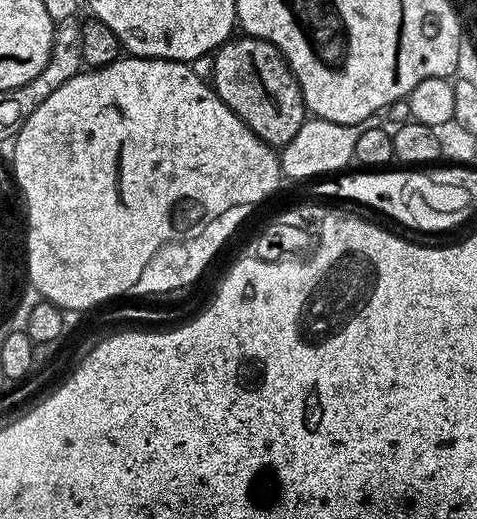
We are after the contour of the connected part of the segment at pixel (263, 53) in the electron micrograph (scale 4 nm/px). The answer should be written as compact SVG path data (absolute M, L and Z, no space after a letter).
M232 37L214 52L215 64L211 67L209 82L214 87L221 101L229 105L229 109L237 116L250 131L263 143L272 149L282 149L289 145L297 136L304 122L309 118L309 112L303 103L303 94L299 88L297 77L291 72L291 66L287 64L282 53L272 43L266 43L263 39L250 37Z

